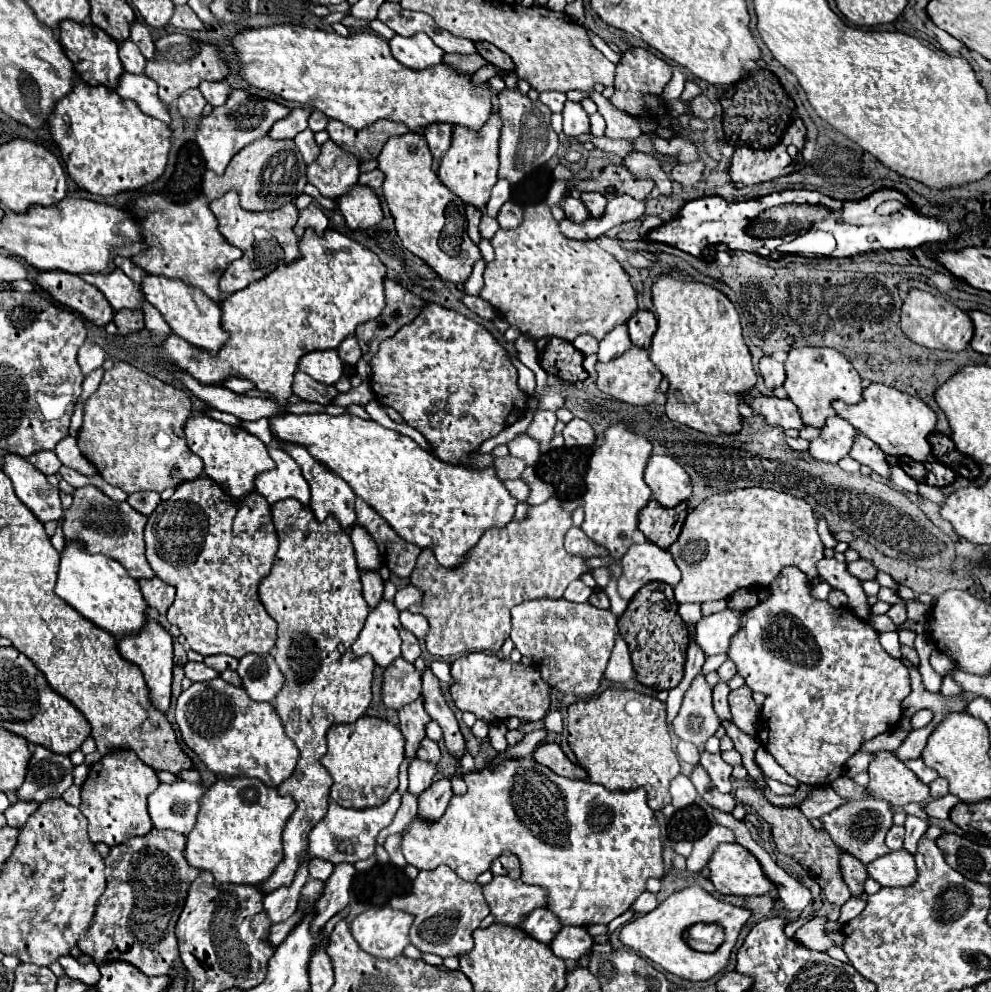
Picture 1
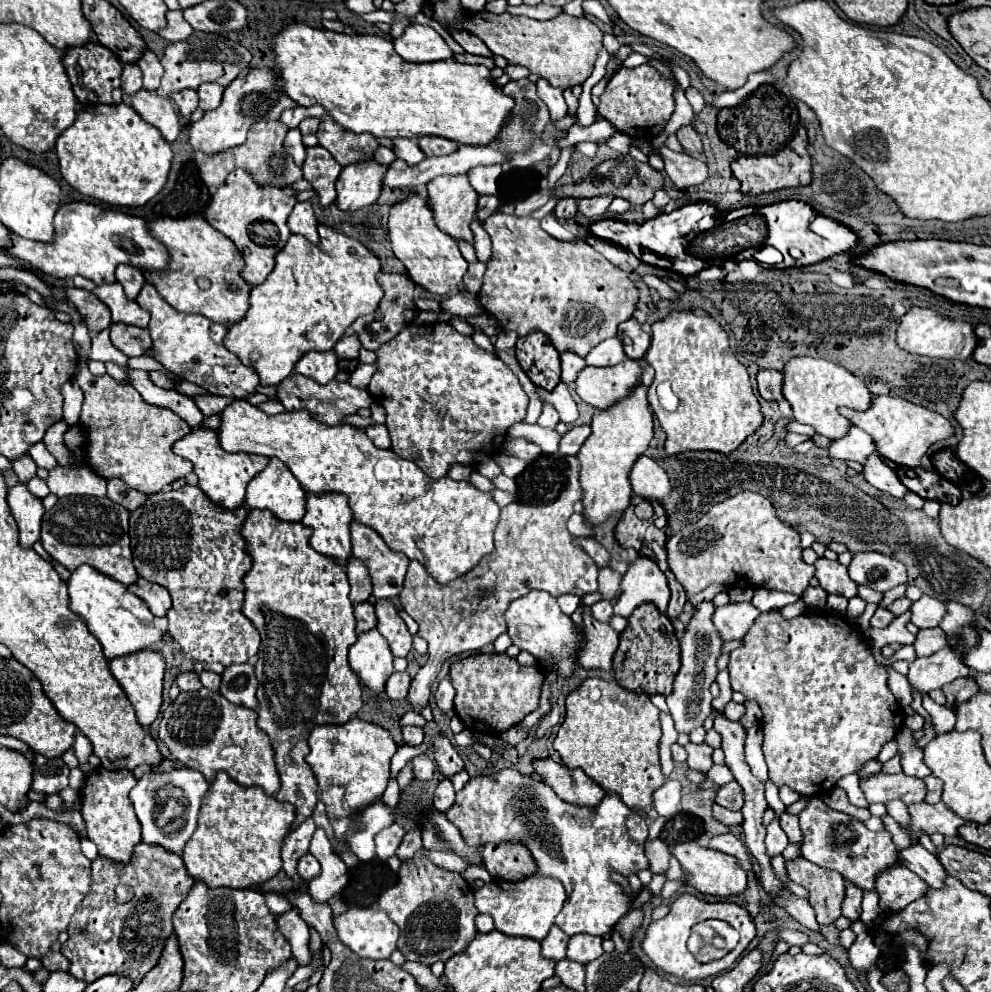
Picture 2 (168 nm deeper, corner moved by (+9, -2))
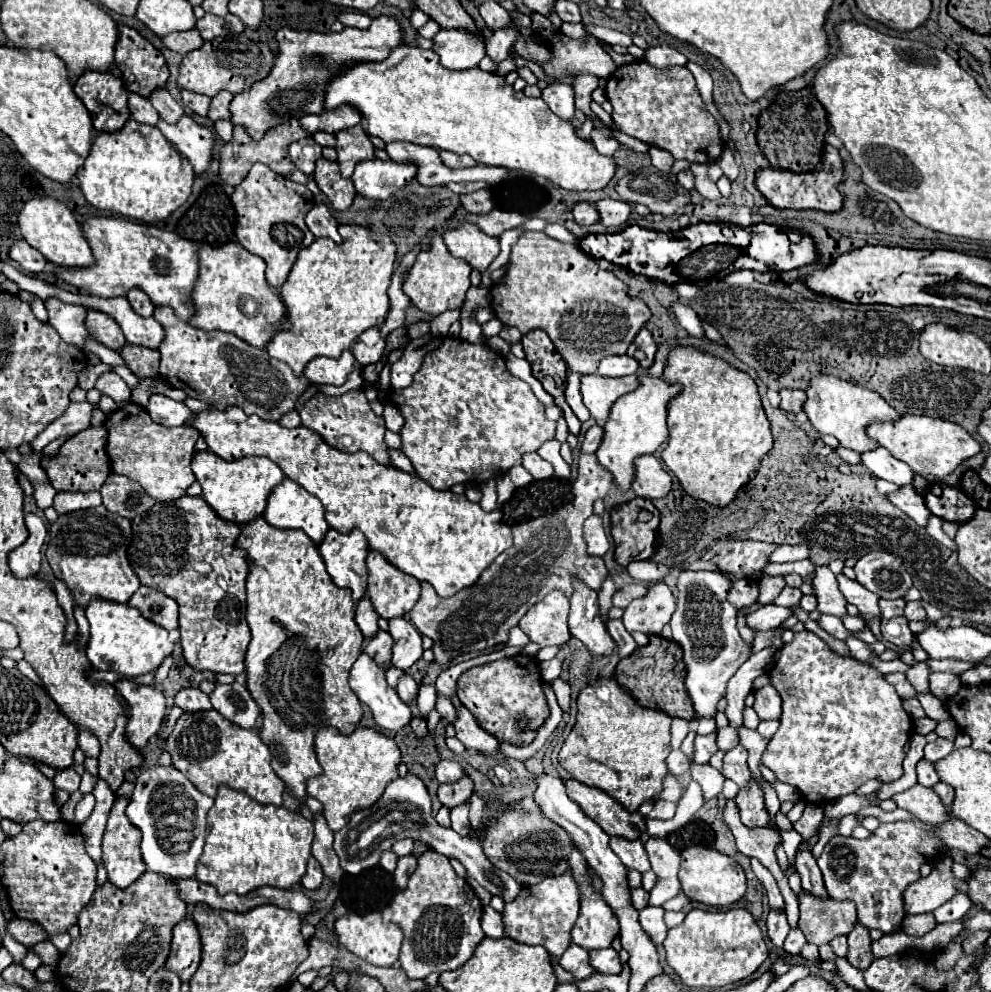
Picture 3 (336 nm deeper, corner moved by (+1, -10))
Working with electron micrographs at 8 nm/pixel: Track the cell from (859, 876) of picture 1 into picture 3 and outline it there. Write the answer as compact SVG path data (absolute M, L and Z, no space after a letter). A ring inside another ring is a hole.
M859 923L855 925L855 929L849 933L847 937L847 943L849 943L849 955L847 955L847 961L865 971L869 967L869 963L875 959L873 953L871 953L871 939L869 939L869 931L865 931Z

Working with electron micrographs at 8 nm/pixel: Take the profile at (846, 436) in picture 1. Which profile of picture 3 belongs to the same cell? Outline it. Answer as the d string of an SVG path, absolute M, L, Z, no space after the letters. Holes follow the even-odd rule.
M879 447L877 451L871 451L871 453L863 453L863 465L879 479L893 481L899 487L911 485L915 477L913 469L907 463L895 459L885 447Z

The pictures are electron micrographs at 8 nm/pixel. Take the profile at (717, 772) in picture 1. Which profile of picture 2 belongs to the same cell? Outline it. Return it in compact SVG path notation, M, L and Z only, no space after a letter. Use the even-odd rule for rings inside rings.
M689 743L685 749L687 749L687 753L689 753L689 757L687 757L687 765L689 765L689 769L707 775L709 769L713 767L713 761L711 761L711 753L713 753L713 749L711 749L707 743L701 743L701 745L693 745L693 743Z

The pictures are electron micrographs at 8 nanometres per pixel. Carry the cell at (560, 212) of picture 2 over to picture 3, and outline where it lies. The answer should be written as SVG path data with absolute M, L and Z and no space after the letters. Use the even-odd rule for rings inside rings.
M577 203L573 207L573 217L579 225L593 225L599 221L599 211L593 203Z

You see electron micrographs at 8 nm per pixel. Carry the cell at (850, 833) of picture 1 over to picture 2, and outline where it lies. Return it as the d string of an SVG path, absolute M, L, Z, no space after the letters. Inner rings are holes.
M811 799L809 805L799 813L799 819L803 831L801 855L821 867L839 871L847 881L855 883L861 889L873 889L877 871L897 861L897 849L889 833L873 833L865 827L863 821L857 821L847 813L829 809L821 799Z

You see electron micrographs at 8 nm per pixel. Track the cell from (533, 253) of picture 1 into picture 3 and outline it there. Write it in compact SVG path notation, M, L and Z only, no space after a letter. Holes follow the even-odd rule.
M527 231L513 245L511 267L507 269L505 277L491 287L491 309L503 325L517 327L523 335L533 329L543 329L551 337L555 349L561 353L569 371L581 375L595 373L603 357L625 355L635 335L651 317L649 307L639 297L631 297L629 287L611 271L599 269L597 259L585 255L573 243L555 241L541 231Z

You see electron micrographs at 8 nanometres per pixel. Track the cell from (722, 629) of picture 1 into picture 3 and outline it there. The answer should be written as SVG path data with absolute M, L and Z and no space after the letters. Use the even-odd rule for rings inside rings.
M763 605L761 609L747 615L747 623L753 631L769 631L779 627L791 617L789 607L777 607L777 605Z

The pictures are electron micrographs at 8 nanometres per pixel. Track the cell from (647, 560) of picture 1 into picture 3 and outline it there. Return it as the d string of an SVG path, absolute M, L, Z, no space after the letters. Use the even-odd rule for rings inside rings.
M665 583L649 587L645 599L635 599L623 615L623 625L629 633L641 631L645 635L661 635L675 611L675 597Z

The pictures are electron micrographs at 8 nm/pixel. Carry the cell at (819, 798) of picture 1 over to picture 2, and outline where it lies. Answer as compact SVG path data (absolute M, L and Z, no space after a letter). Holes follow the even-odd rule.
M875 773L867 779L861 779L861 791L867 803L889 803L899 799L907 805L919 803L925 797L925 783L917 777L907 775L889 775L889 773Z

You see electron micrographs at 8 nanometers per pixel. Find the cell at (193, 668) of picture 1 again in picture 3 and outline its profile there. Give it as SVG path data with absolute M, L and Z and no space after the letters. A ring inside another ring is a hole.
M181 689L175 695L175 705L181 707L185 713L213 709L211 703L209 703L209 697L203 691L199 691L199 689Z

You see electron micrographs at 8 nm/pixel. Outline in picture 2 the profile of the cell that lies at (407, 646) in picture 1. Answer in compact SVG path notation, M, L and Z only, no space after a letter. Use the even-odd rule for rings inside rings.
M377 599L375 613L377 613L377 629L389 641L391 653L395 657L407 657L407 653L411 651L411 633L407 631L407 625L399 617L397 609L391 605L391 601Z

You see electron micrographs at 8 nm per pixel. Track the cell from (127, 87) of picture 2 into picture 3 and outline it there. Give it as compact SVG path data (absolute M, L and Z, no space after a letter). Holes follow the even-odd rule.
M129 93L129 109L131 109L131 119L143 125L157 125L159 115L153 109L153 105L149 103L149 99L137 95L137 93Z

